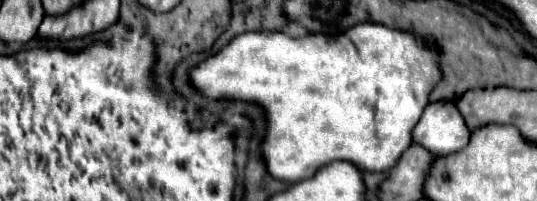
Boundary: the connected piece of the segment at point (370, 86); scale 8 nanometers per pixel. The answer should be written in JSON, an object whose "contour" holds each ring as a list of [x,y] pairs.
{"contour":[[[360,23],[350,27],[348,31],[340,33],[340,35],[304,35],[300,39],[288,37],[286,33],[242,33],[238,37],[234,37],[228,45],[224,45],[216,55],[210,55],[208,59],[204,59],[202,63],[198,63],[196,67],[192,67],[188,71],[188,81],[190,85],[206,99],[210,101],[240,101],[240,103],[252,103],[252,105],[260,105],[264,109],[264,117],[266,117],[266,135],[262,141],[262,159],[266,165],[266,171],[270,173],[270,177],[278,179],[278,181],[286,181],[286,183],[298,183],[302,179],[312,177],[318,167],[328,165],[332,161],[350,161],[354,167],[362,169],[362,171],[390,171],[396,163],[396,159],[400,159],[400,155],[412,145],[412,127],[418,123],[424,107],[428,105],[428,91],[432,91],[432,83],[436,83],[436,79],[440,77],[440,69],[438,63],[434,59],[434,53],[430,53],[428,49],[422,49],[422,45],[418,43],[418,39],[410,33],[402,33],[402,31],[394,31],[388,29],[384,25],[376,25],[376,23]]]}

